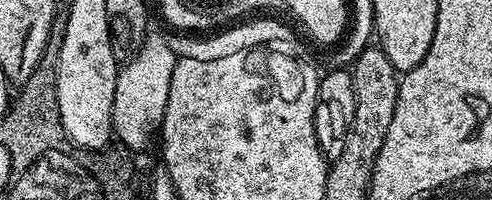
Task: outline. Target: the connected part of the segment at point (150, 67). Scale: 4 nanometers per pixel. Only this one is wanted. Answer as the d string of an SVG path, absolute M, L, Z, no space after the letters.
M149 36L128 63L119 67L112 109L112 129L132 150L140 150L148 142L148 133L163 122L164 109L170 96L170 76L174 76L177 56L170 52L163 36Z

